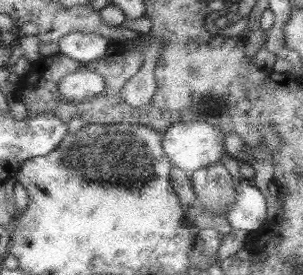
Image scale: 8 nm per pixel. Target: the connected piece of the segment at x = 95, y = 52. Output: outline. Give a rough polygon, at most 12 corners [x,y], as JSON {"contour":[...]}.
{"contour":[[68,32],[59,42],[65,57],[87,64],[100,59],[109,41]]}

